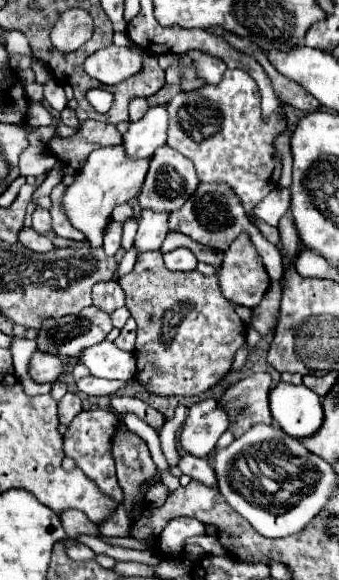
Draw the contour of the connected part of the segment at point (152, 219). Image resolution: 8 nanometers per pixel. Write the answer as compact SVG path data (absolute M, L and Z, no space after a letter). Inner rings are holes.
M141 210L139 216L139 230L133 242L133 248L137 256L145 252L157 252L161 250L161 244L167 236L167 214L157 214L151 210Z

